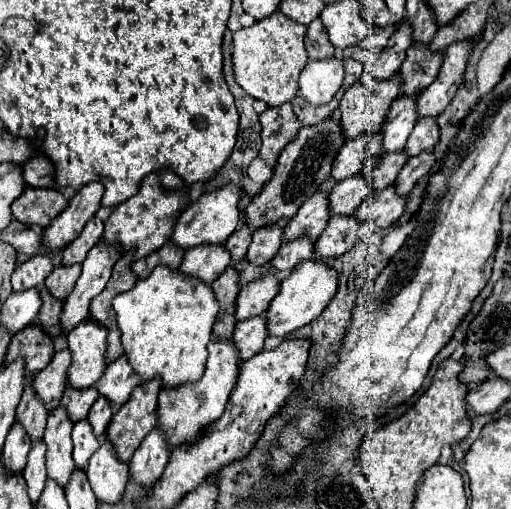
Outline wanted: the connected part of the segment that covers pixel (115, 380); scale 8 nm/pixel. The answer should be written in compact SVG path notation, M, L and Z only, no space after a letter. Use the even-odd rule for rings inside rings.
M120 356L114 364L110 364L106 368L106 372L98 380L98 384L94 384L94 388L114 406L120 406L122 402L126 402L130 398L132 390L138 384L140 384L140 378L134 376L134 370L128 366L126 358Z

